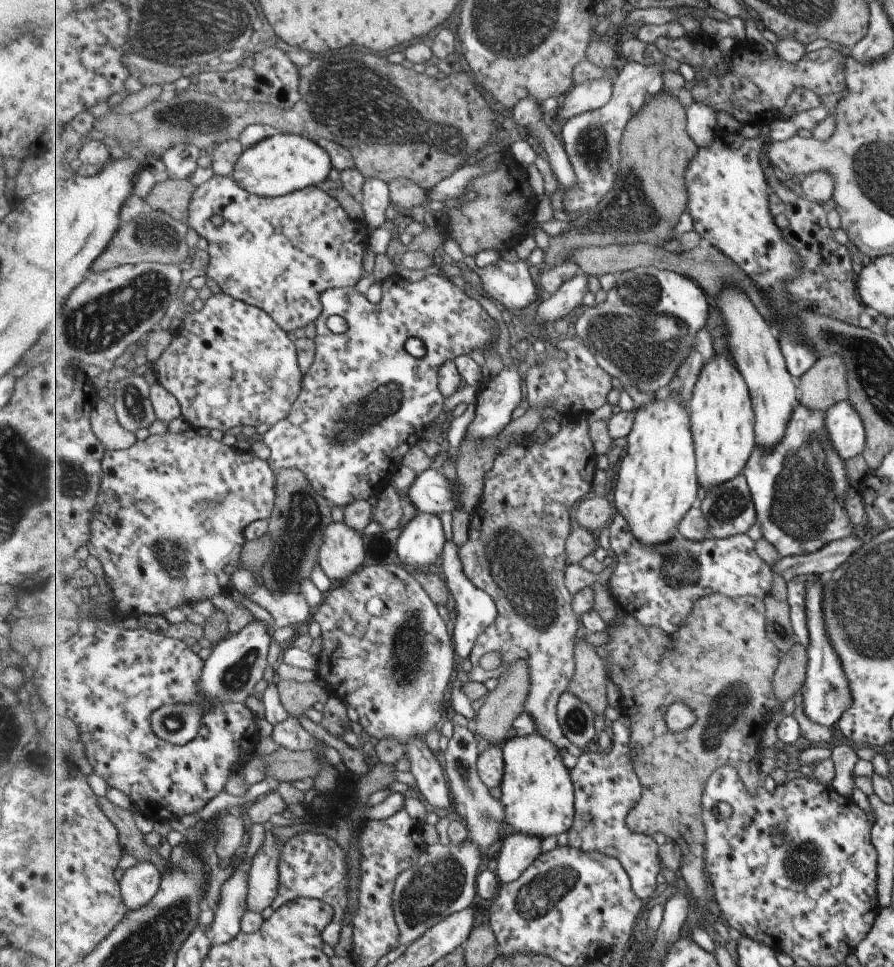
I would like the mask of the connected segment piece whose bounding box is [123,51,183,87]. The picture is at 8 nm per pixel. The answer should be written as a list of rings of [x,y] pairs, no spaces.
[[[135,51],[123,56],[123,62],[131,72],[130,76],[141,78],[141,84],[145,84],[145,87],[153,84],[173,84],[183,76],[183,68],[159,60],[151,60]]]

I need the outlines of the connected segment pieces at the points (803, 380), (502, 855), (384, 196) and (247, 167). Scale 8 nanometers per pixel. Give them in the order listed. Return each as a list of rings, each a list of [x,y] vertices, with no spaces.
[[[823,353],[799,380],[800,404],[826,411],[848,397],[847,368],[837,354]]]
[[[514,832],[503,842],[497,858],[496,874],[502,883],[510,883],[525,874],[525,870],[539,858],[544,838]]]
[[[367,178],[362,192],[365,222],[369,228],[384,228],[385,212],[392,205],[390,186],[381,178]]]
[[[278,133],[247,147],[237,160],[233,178],[250,193],[275,198],[325,182],[333,168],[329,152],[314,140],[299,134]]]

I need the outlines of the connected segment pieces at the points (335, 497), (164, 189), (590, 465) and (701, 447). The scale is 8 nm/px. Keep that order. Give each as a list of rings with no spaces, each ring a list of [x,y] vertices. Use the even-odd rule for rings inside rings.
[[[431,274],[420,282],[411,283],[405,282],[399,275],[394,275],[381,283],[381,289],[382,298],[378,304],[373,304],[373,302],[371,302],[365,294],[361,294],[357,288],[333,288],[320,294],[320,302],[323,304],[323,314],[321,314],[321,318],[316,322],[317,352],[315,355],[315,362],[311,364],[309,372],[305,374],[299,398],[295,401],[290,416],[285,421],[273,425],[265,432],[262,439],[264,444],[271,450],[271,457],[267,462],[272,466],[274,472],[279,472],[282,469],[290,470],[299,468],[301,472],[307,474],[307,480],[311,482],[311,486],[313,486],[319,494],[342,509],[345,508],[347,504],[353,502],[353,500],[363,498],[363,500],[374,501],[379,494],[382,494],[383,488],[391,483],[394,474],[399,472],[407,453],[413,446],[420,444],[423,433],[428,428],[429,424],[431,424],[431,421],[441,416],[441,412],[443,412],[443,402],[445,402],[446,399],[440,387],[441,366],[443,366],[445,362],[456,361],[460,356],[468,355],[470,352],[475,352],[475,350],[486,350],[491,344],[495,345],[497,340],[495,320],[487,314],[487,310],[481,306],[481,302],[475,300],[475,298],[471,298],[469,294],[465,294],[465,291],[461,290],[461,288],[457,288],[453,282],[449,282],[445,274]],[[333,314],[341,315],[348,325],[347,330],[341,335],[333,334],[333,332],[329,330],[329,326],[327,326],[327,320],[329,320],[329,316]],[[413,337],[420,339],[424,343],[426,353],[421,358],[414,358],[405,350],[405,342]]]
[[[161,178],[146,201],[149,208],[166,212],[178,221],[188,224],[190,204],[195,190],[195,184],[191,184],[188,179]]]
[[[565,416],[565,418],[559,418],[558,422],[561,427],[560,431],[555,436],[552,436],[547,442],[537,444],[537,442],[530,440],[528,438],[529,436],[525,436],[525,438],[519,438],[515,444],[511,444],[509,448],[505,448],[503,452],[497,454],[493,470],[490,470],[485,475],[481,502],[477,510],[470,515],[468,540],[459,548],[459,556],[461,562],[463,562],[465,574],[469,577],[469,580],[471,580],[477,588],[484,589],[485,592],[495,600],[499,613],[497,620],[483,632],[479,640],[477,640],[477,644],[473,647],[473,650],[471,650],[471,654],[469,654],[472,670],[469,672],[468,676],[471,680],[481,683],[485,682],[489,677],[499,678],[504,669],[509,668],[511,665],[515,664],[515,662],[521,660],[521,658],[525,658],[525,660],[529,662],[529,668],[531,668],[531,670],[529,670],[529,672],[531,672],[531,692],[529,692],[525,710],[535,718],[537,732],[543,734],[545,738],[549,738],[549,740],[561,750],[561,756],[563,756],[565,764],[572,769],[579,764],[579,760],[581,760],[584,750],[569,740],[568,736],[564,733],[560,718],[558,717],[558,705],[561,695],[570,688],[570,684],[573,682],[573,678],[575,678],[576,643],[579,641],[577,639],[579,620],[577,620],[577,614],[575,614],[575,610],[573,610],[574,595],[566,585],[567,574],[566,572],[563,572],[563,570],[567,568],[567,564],[565,564],[565,560],[567,560],[567,558],[565,558],[565,542],[567,542],[569,532],[571,532],[571,508],[573,508],[573,504],[575,504],[577,500],[585,498],[585,496],[591,492],[591,488],[593,488],[593,480],[595,480],[595,472],[597,472],[597,454],[591,438],[591,424],[589,424],[587,418],[569,418],[569,416]],[[488,652],[501,652],[501,656],[503,656],[503,667],[499,666],[499,670],[485,670],[485,668],[481,666],[481,658]]]
[[[715,355],[705,364],[693,390],[690,409],[701,490],[731,482],[744,472],[756,448],[756,411],[748,382],[727,356]]]

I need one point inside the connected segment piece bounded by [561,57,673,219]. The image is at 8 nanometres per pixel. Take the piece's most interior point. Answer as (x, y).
(592, 140)

